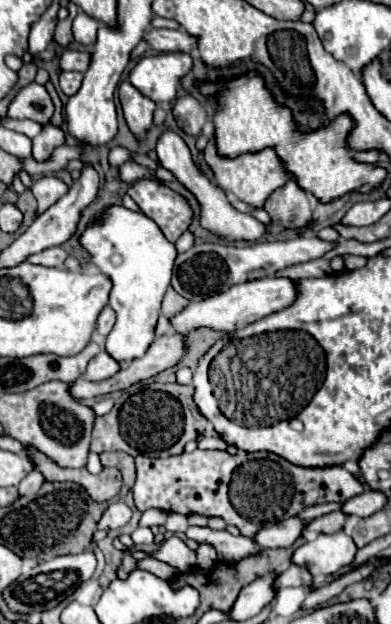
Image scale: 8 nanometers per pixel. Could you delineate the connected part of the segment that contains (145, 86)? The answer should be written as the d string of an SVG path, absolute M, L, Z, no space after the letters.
M183 52L159 54L151 58L141 58L139 64L131 70L129 82L155 104L171 102L177 94L181 76L185 76L193 66L191 56Z

